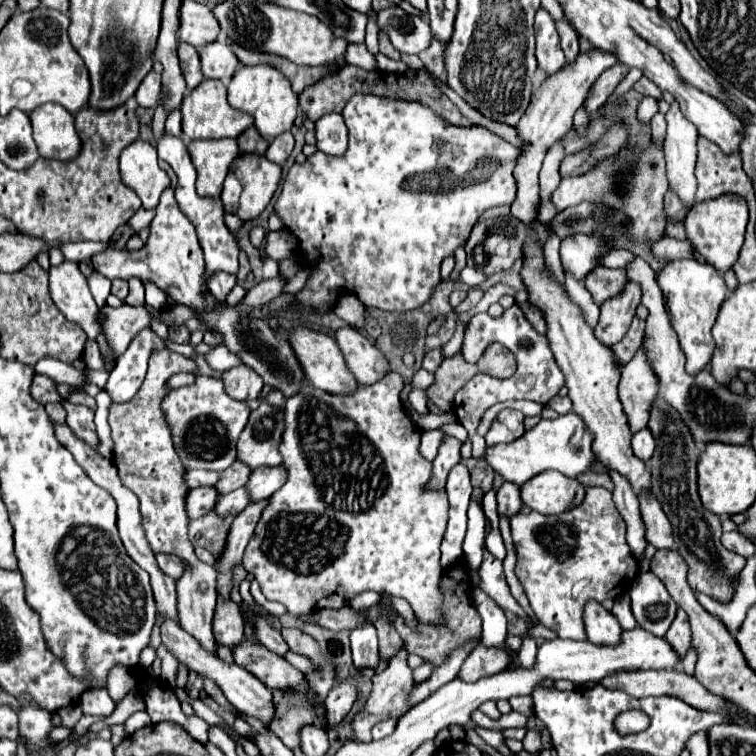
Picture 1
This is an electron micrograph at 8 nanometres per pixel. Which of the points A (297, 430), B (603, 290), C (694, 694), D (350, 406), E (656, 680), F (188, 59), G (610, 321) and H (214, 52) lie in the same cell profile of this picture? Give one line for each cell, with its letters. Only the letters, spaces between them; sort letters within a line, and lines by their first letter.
A D
B
C E
F
G
H

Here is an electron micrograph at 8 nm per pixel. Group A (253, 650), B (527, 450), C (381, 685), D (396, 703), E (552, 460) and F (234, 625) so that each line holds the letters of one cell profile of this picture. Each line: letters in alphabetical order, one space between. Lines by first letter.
A
B E
C D
F

